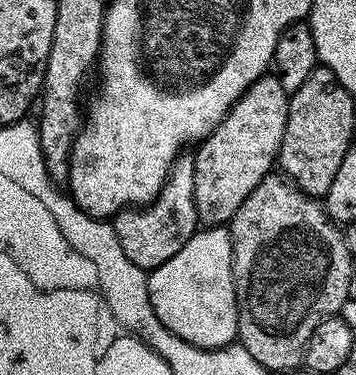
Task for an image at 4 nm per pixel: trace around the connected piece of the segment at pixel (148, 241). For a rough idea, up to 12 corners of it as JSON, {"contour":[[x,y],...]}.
{"contour":[[176,158],[159,194],[114,216],[129,261],[150,273],[200,226],[194,158]]}

